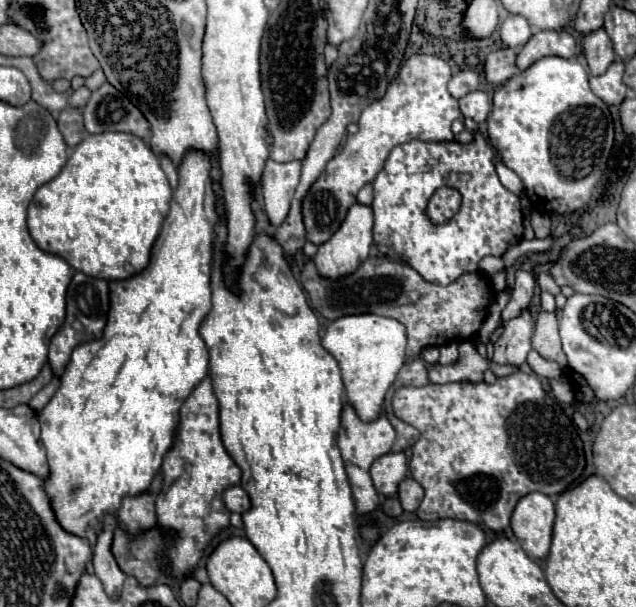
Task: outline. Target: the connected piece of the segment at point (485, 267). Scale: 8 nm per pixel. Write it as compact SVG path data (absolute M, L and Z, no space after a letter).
M485 256L481 262L479 262L479 268L481 268L481 272L485 272L485 274L497 274L497 272L501 272L503 268L505 268L505 264L503 264L503 260L501 258L495 258L495 256Z

